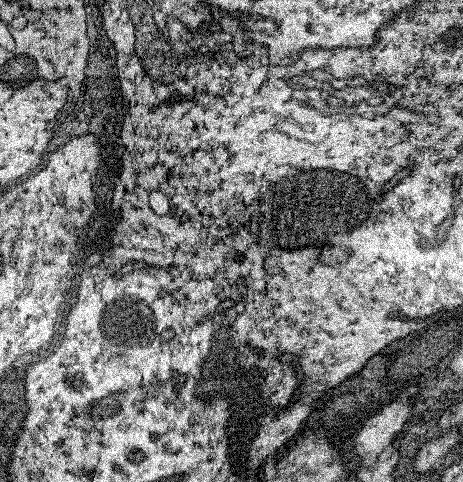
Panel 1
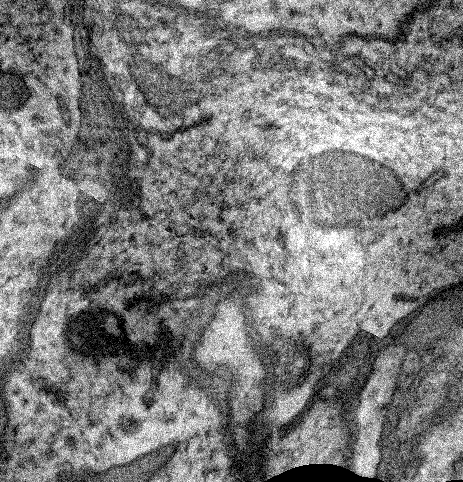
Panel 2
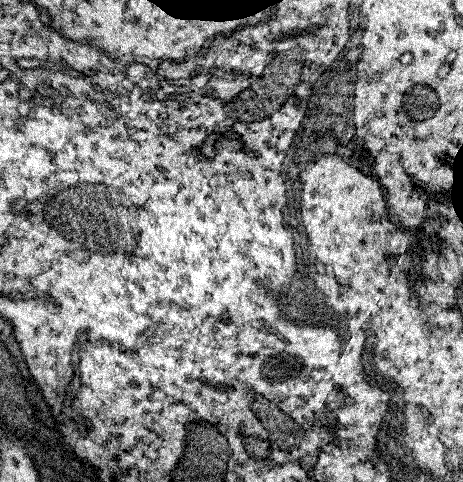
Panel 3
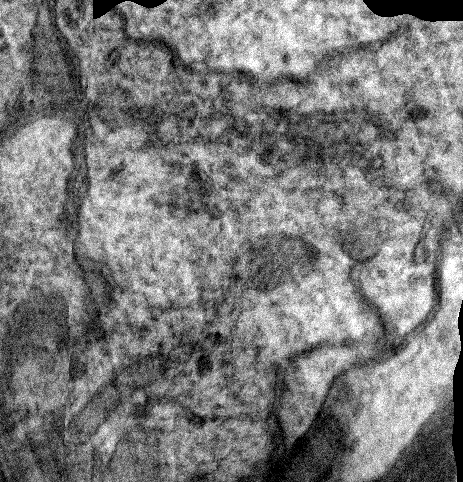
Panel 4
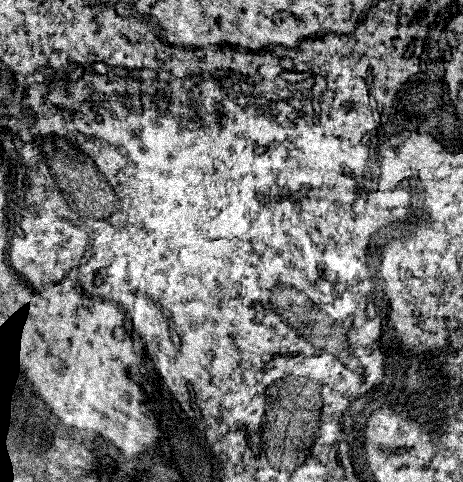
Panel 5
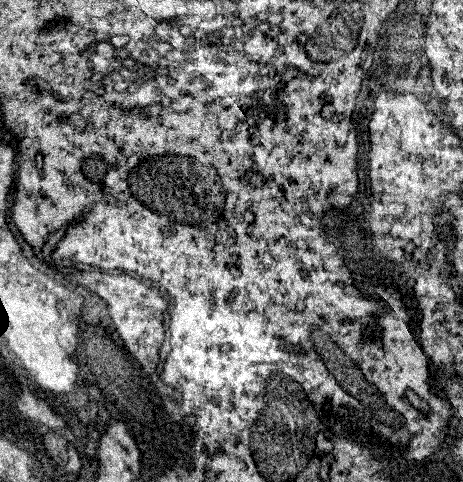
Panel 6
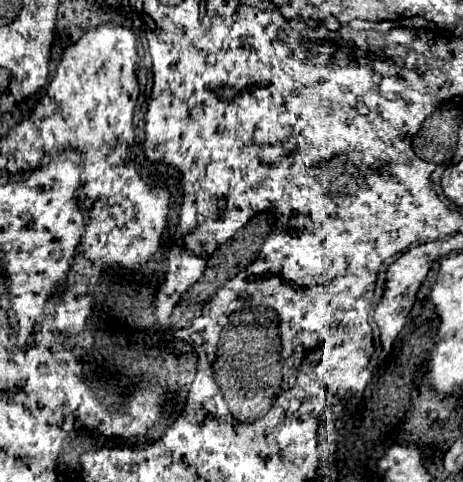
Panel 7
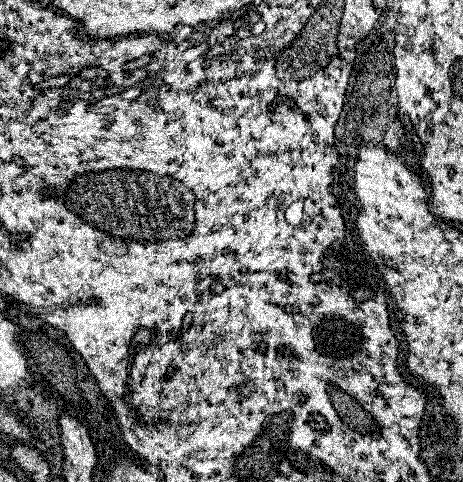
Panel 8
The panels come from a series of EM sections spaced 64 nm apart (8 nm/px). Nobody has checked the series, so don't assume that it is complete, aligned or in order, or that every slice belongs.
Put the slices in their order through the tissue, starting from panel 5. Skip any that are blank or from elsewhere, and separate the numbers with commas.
5, 7, 4, 6, 3, 8, 1, 2

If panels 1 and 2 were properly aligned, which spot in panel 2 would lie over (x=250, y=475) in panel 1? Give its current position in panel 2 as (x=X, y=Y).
(x=254, y=449)

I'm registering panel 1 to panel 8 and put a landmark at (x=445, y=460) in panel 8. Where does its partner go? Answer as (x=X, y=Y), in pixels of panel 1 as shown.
(x=3, y=439)

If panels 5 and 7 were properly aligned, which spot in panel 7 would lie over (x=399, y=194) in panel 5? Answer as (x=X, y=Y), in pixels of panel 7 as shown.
(x=159, y=114)

